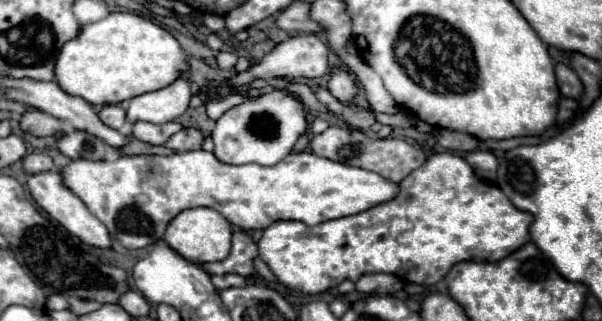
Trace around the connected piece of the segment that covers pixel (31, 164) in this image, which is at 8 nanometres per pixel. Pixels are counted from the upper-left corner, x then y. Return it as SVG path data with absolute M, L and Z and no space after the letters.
M29 153L23 157L23 171L27 175L37 175L37 173L47 173L53 169L53 161L45 153Z

